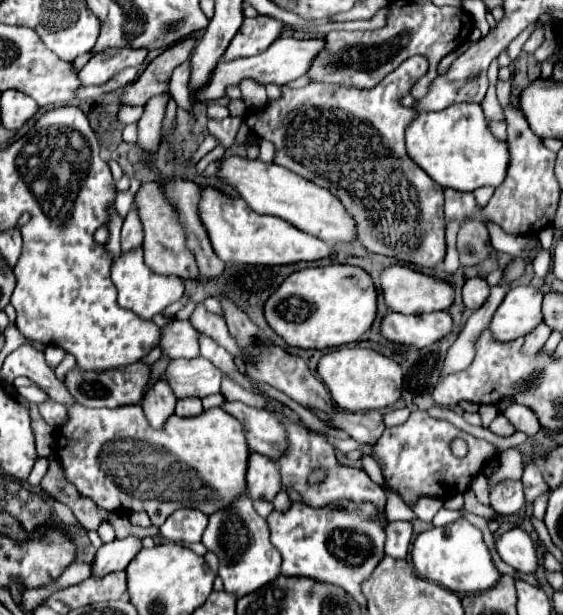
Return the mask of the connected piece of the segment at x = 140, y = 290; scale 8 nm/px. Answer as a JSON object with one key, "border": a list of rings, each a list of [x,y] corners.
{"border":[[[142,247],[132,249],[130,253],[124,253],[124,251],[120,253],[118,261],[114,261],[114,265],[112,265],[112,281],[118,289],[118,305],[134,311],[142,319],[150,319],[152,315],[160,313],[164,307],[178,301],[184,293],[184,283],[180,277],[158,275],[148,269],[148,265],[144,263]]]}

